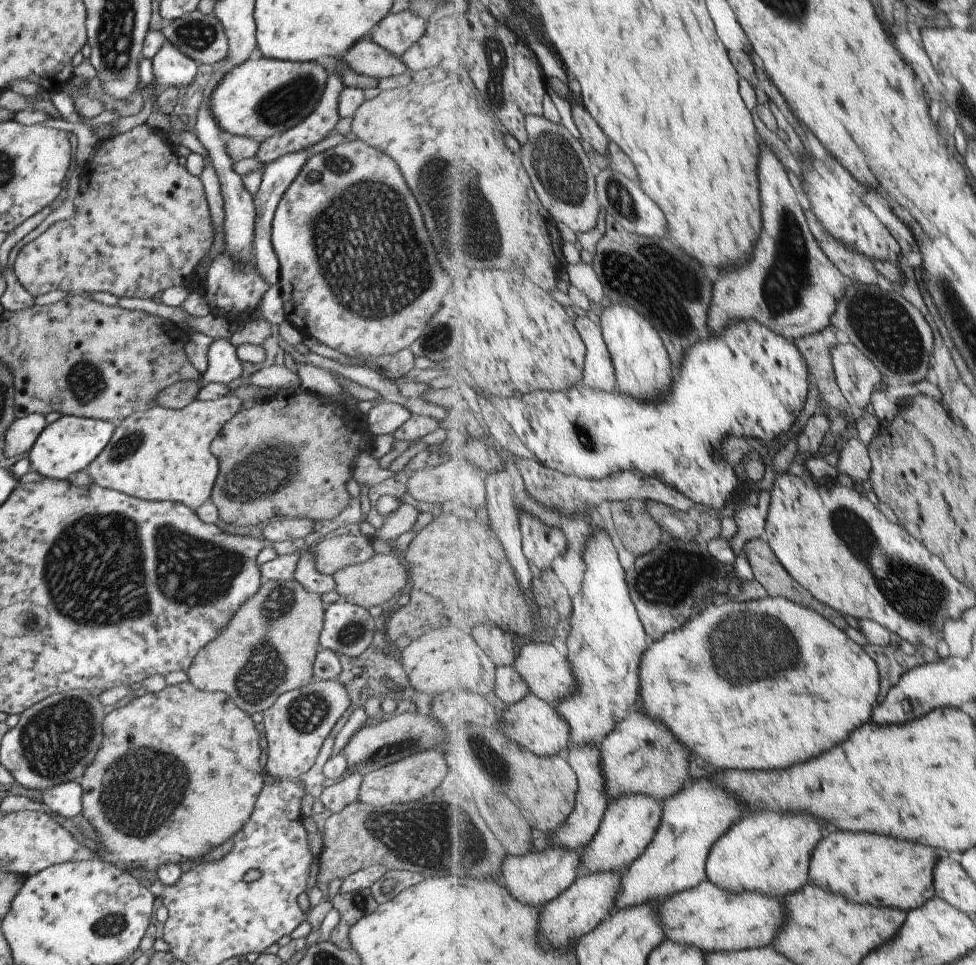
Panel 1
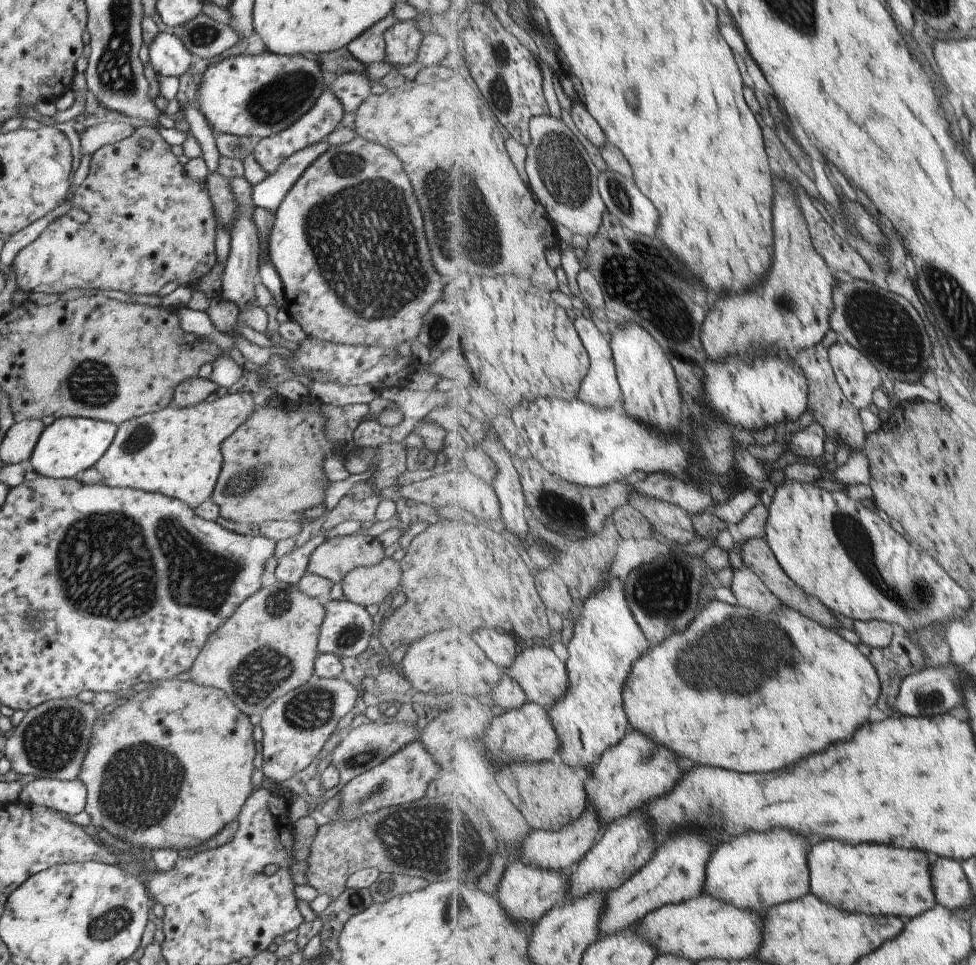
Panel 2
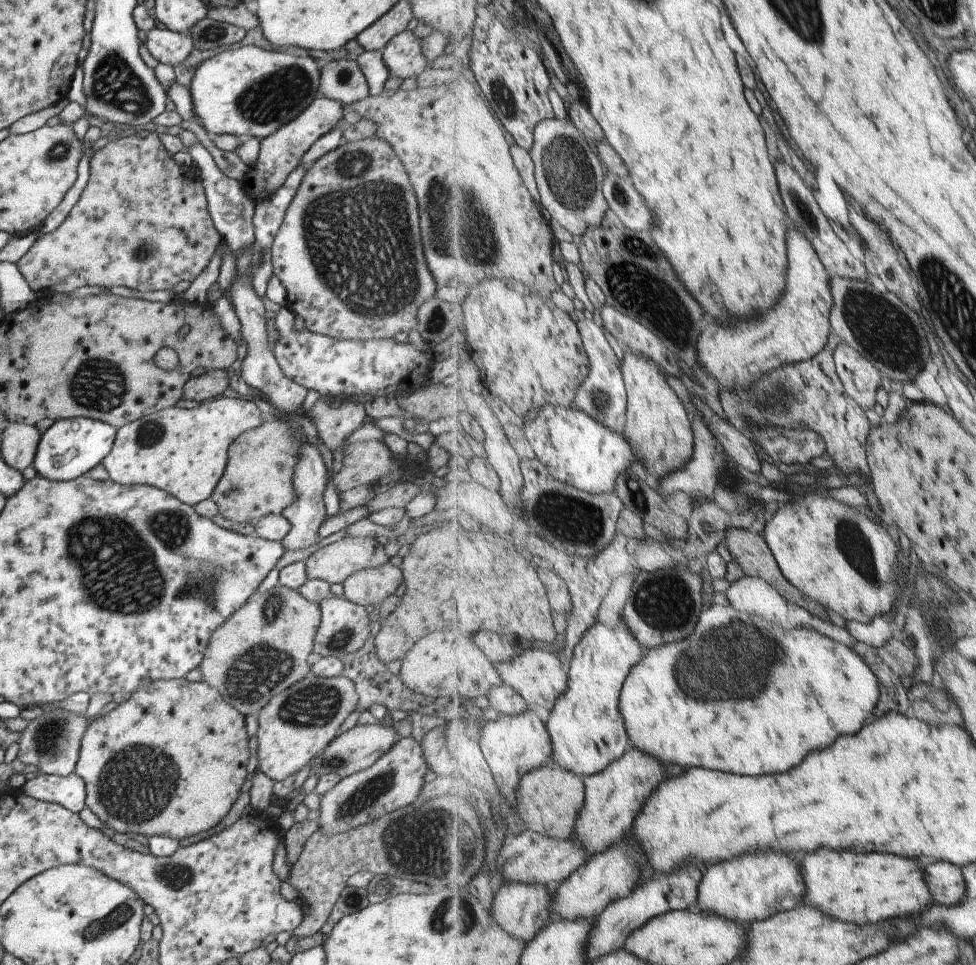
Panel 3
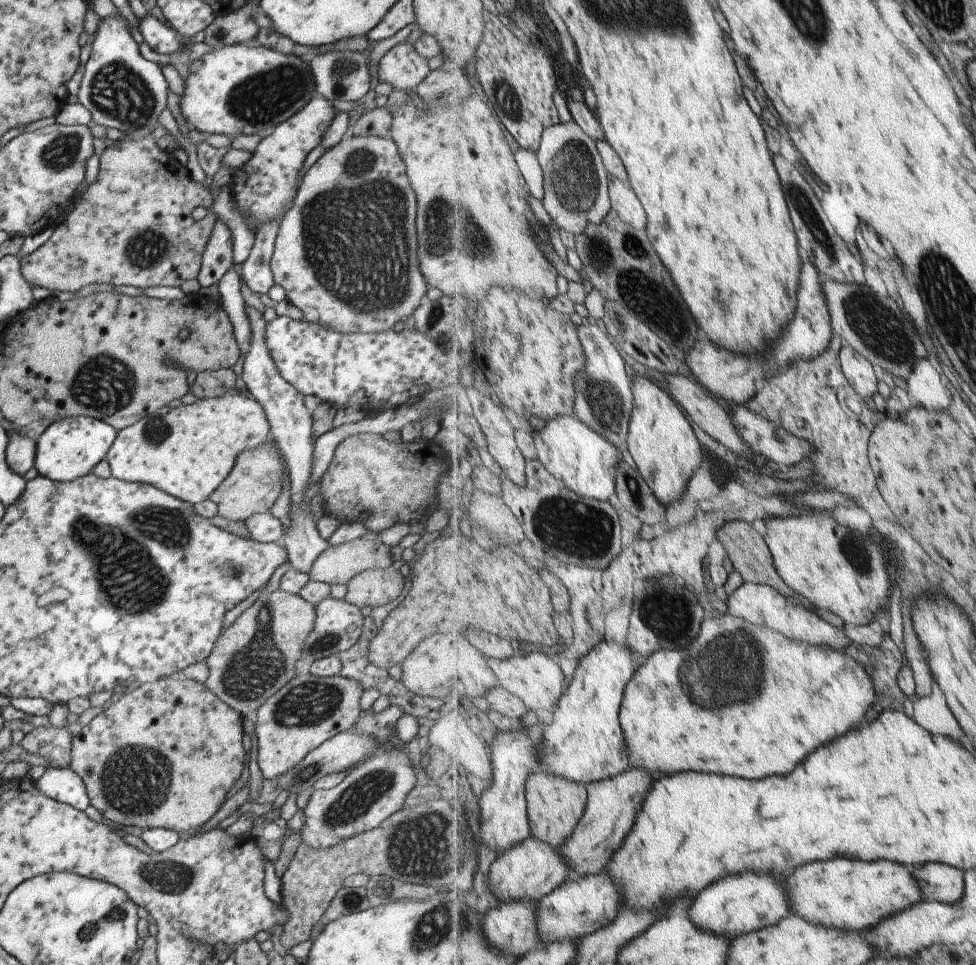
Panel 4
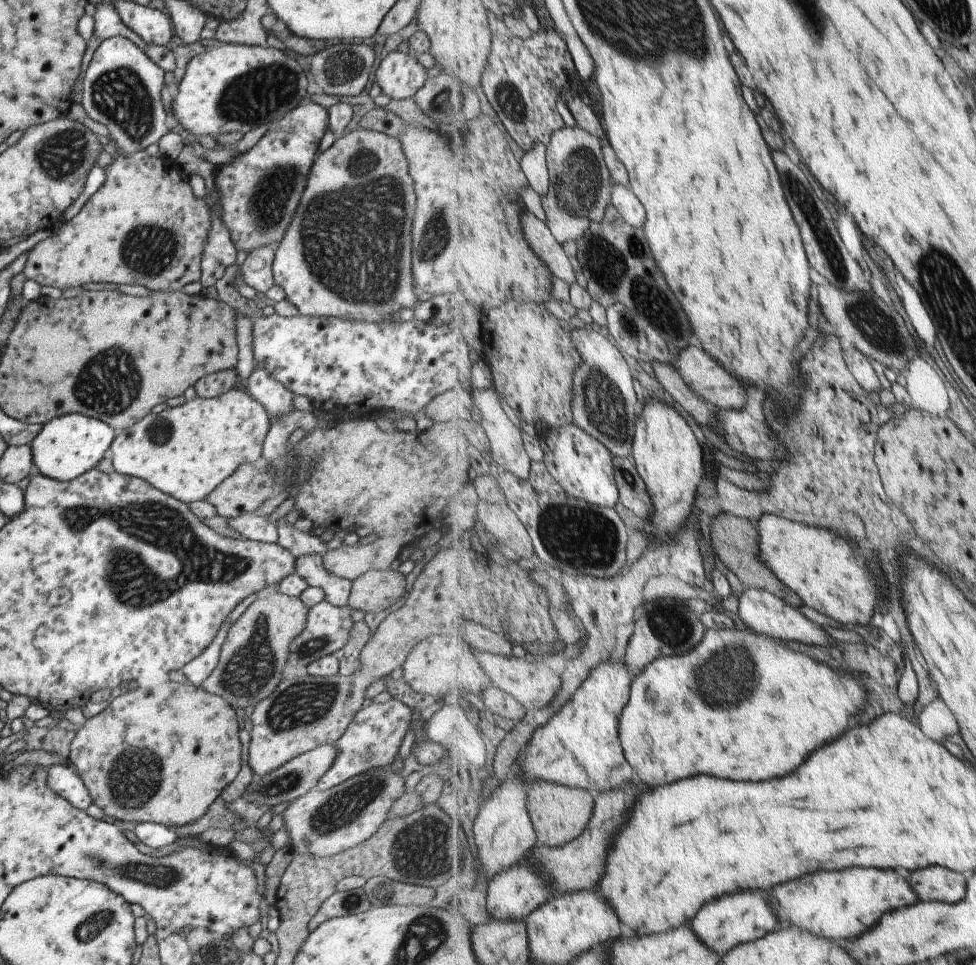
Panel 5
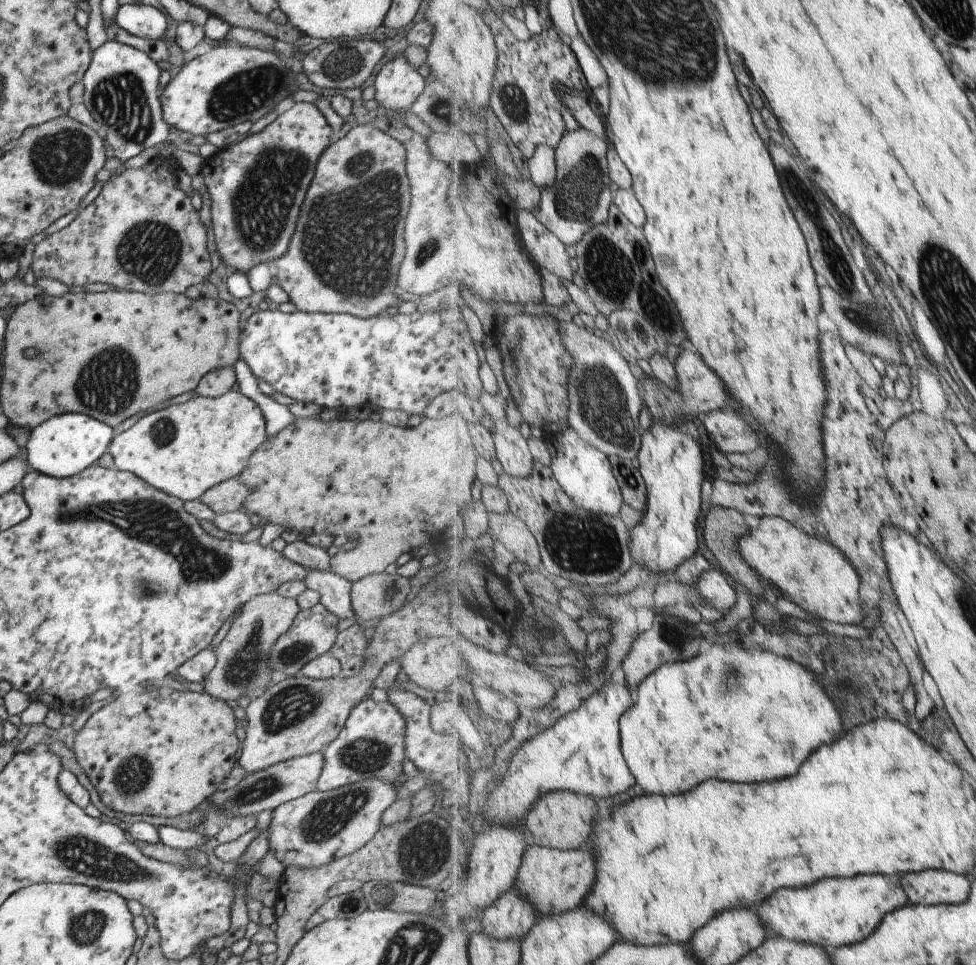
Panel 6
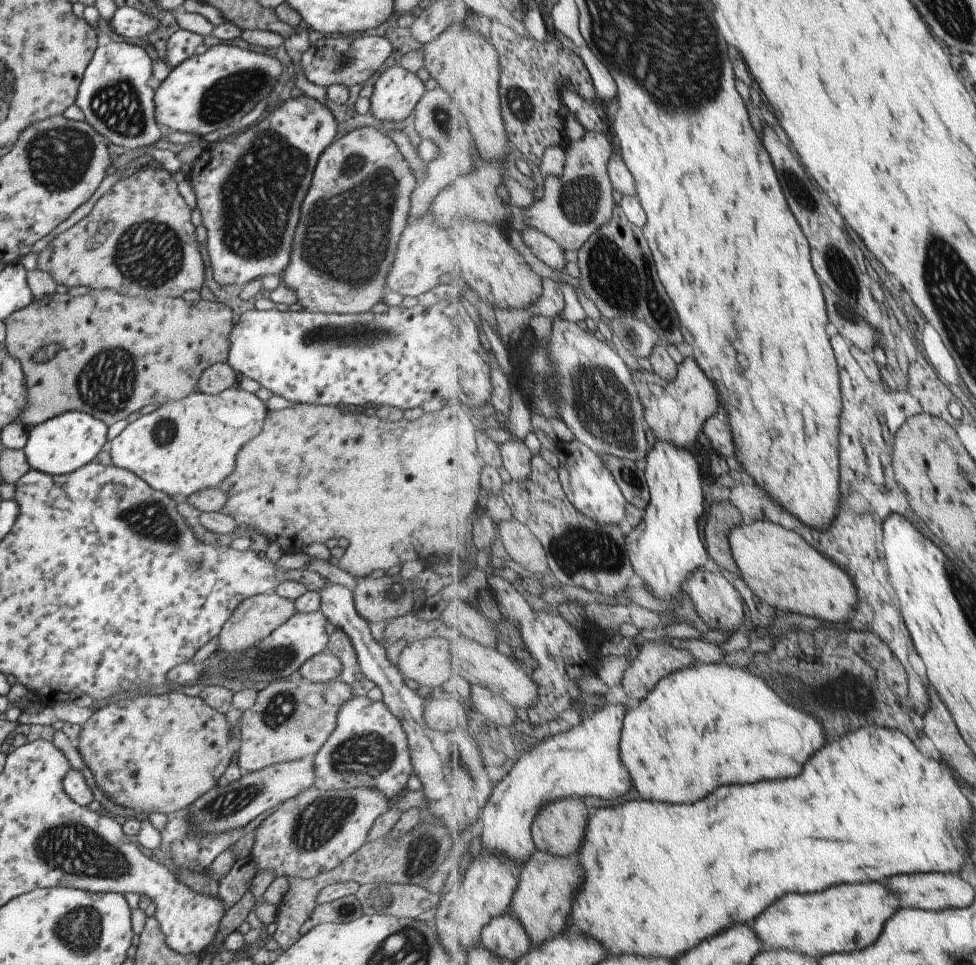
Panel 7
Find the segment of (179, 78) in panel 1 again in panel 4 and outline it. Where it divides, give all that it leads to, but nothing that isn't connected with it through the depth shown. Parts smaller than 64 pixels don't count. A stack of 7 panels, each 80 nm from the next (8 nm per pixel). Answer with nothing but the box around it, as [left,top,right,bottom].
[139,16,204,56]

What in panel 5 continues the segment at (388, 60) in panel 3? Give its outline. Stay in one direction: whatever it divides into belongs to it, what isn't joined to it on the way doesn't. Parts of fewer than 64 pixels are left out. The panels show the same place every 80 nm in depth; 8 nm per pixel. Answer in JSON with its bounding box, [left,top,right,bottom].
[375,50,430,98]

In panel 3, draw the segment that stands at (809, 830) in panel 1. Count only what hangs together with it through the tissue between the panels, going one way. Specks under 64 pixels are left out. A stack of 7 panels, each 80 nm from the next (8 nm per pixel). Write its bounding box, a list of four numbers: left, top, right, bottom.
[696,854,807,926]

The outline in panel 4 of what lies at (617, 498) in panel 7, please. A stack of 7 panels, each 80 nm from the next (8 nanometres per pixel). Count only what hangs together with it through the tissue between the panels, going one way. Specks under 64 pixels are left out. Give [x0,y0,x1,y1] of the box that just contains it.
[532,413,623,500]

